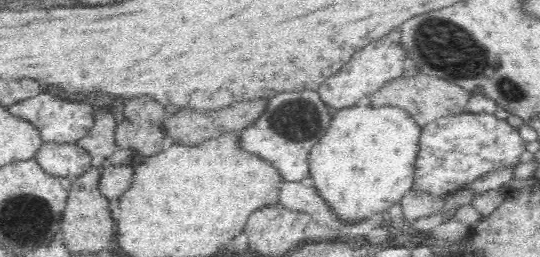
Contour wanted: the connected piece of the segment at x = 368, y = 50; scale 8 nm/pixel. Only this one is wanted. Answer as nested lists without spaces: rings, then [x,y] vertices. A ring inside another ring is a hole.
[[[384,37],[376,43],[366,45],[362,51],[358,51],[336,75],[326,79],[324,85],[320,85],[320,89],[317,90],[324,99],[324,103],[328,103],[330,107],[336,109],[352,107],[352,103],[356,103],[358,99],[360,101],[367,100],[372,93],[376,93],[386,82],[404,75],[402,71],[404,71],[406,63],[406,51],[400,47],[400,43],[392,41],[390,37]]]

